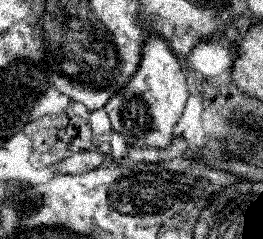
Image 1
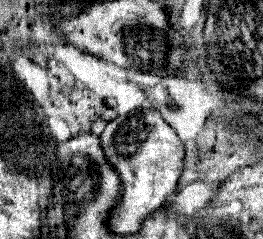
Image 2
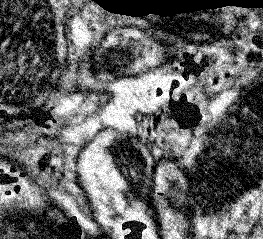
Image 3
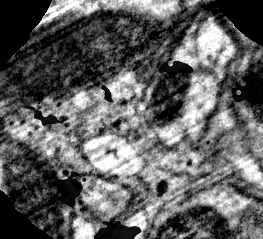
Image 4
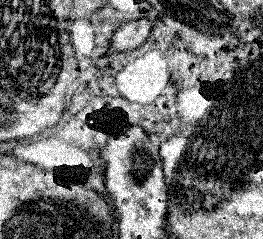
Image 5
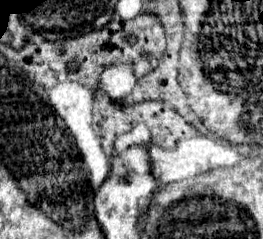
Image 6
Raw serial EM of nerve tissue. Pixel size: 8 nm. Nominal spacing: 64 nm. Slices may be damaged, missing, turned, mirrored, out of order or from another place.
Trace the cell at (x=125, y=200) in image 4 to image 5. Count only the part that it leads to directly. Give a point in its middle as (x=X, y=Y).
(x=129, y=36)

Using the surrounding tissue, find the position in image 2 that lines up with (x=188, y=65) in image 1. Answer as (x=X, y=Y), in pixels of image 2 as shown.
(x=180, y=186)

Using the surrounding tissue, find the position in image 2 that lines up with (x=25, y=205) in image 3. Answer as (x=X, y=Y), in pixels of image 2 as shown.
(x=224, y=202)

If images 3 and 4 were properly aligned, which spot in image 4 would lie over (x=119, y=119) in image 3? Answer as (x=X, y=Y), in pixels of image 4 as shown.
(x=146, y=149)

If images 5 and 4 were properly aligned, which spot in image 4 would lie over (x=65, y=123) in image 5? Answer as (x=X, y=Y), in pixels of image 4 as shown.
(x=204, y=169)

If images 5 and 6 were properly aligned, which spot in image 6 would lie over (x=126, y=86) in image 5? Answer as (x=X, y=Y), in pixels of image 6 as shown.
(x=131, y=83)

